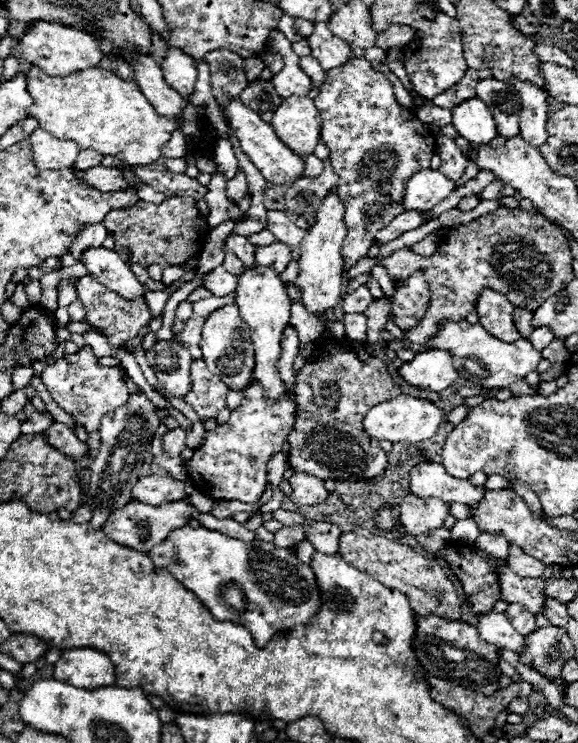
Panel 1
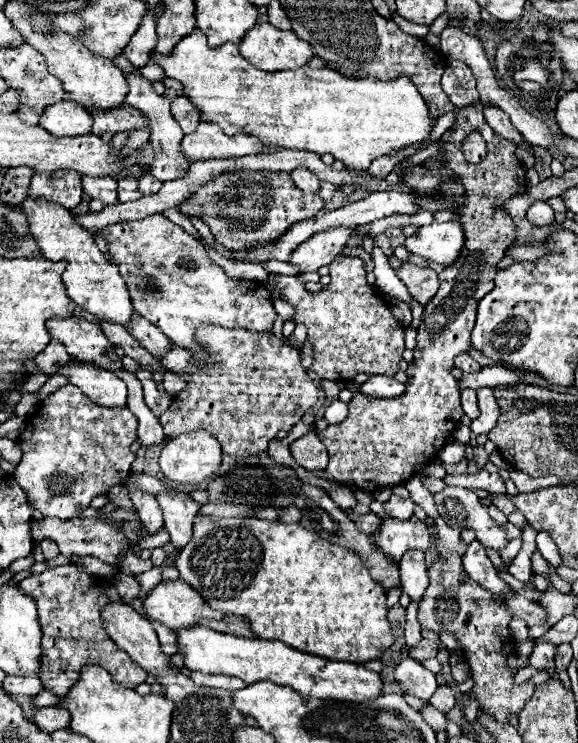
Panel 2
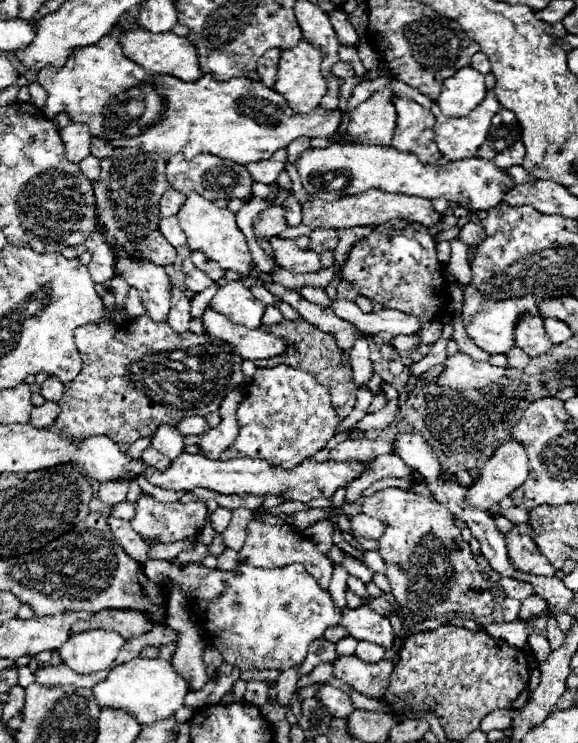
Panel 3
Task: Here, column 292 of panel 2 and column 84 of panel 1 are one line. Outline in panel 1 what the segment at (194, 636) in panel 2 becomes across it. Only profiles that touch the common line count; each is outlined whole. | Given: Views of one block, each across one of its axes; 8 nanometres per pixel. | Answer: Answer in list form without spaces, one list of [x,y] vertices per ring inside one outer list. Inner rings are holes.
[[[94,648],[64,650],[58,660],[58,670],[54,672],[54,678],[86,690],[116,684],[116,672],[112,660]]]

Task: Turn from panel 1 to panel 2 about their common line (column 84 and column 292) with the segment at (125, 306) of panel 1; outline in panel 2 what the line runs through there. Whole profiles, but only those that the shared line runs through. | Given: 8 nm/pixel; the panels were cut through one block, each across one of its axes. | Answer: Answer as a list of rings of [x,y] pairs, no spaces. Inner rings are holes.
[[[338,254],[330,264],[330,278],[332,282],[324,286],[320,292],[312,294],[304,290],[304,282],[298,276],[276,276],[274,280],[264,280],[264,286],[270,294],[278,292],[278,296],[294,306],[294,324],[304,324],[308,330],[308,342],[312,344],[314,362],[312,372],[318,374],[322,380],[352,380],[354,374],[380,374],[380,376],[394,376],[400,368],[402,352],[404,352],[404,326],[392,316],[384,298],[366,282],[366,268],[364,260],[358,256],[342,256]]]

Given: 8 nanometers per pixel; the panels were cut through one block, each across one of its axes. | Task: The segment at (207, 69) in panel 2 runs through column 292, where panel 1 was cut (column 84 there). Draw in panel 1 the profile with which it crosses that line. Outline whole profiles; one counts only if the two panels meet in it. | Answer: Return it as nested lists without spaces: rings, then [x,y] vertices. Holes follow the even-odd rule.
[[[34,66],[26,72],[26,88],[28,88],[30,96],[34,98],[34,104],[28,108],[26,114],[36,118],[40,122],[40,126],[46,132],[50,132],[54,138],[72,140],[82,150],[92,148],[92,150],[100,152],[102,156],[114,156],[114,158],[120,158],[132,166],[146,166],[146,164],[156,162],[160,158],[162,144],[166,144],[170,140],[172,132],[178,128],[174,120],[160,116],[150,106],[150,102],[144,98],[144,94],[140,92],[140,88],[136,84],[120,80],[110,70],[86,68],[80,72],[74,72],[66,78],[58,78],[58,76],[48,76],[40,68]]]

